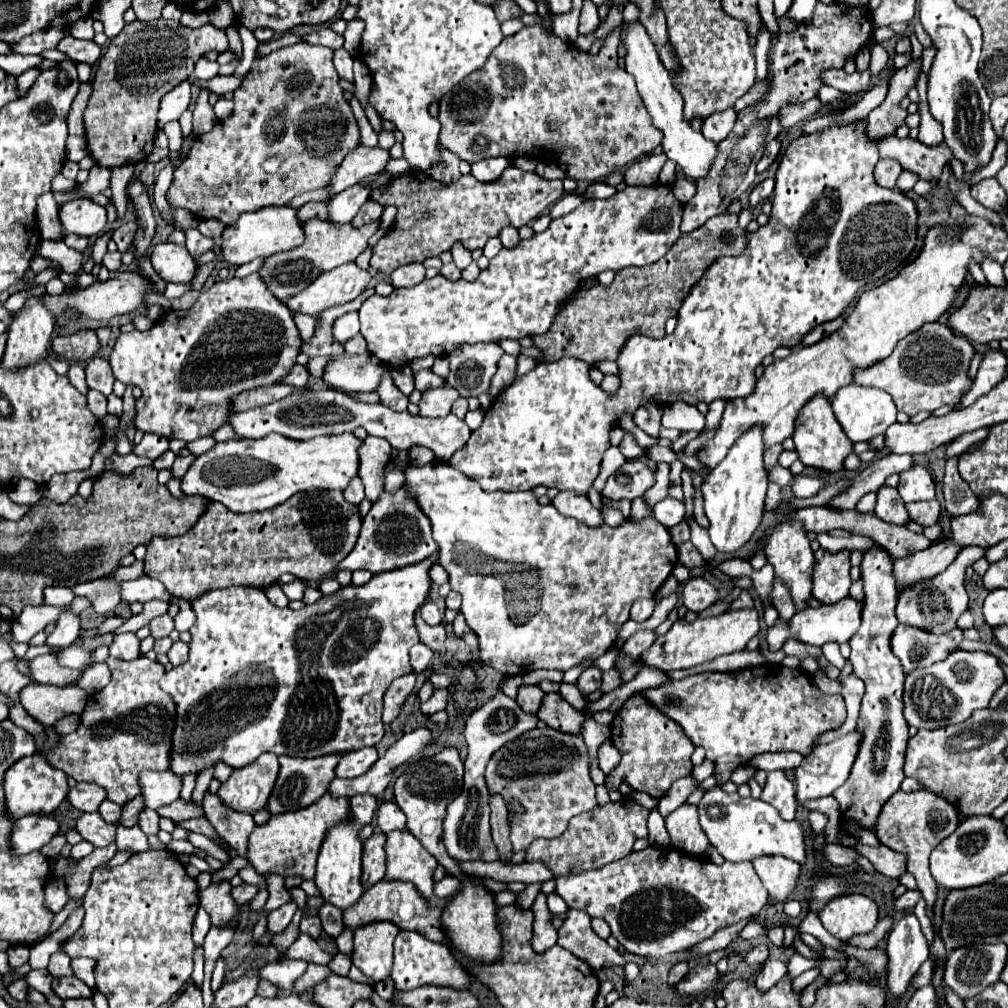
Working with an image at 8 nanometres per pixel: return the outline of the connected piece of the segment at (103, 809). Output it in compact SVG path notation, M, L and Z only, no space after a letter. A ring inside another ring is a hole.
M106 799L106 801L100 805L98 813L100 813L100 815L106 819L106 823L118 825L118 819L120 819L120 815L122 815L122 807L120 807L118 803L114 803L114 801Z

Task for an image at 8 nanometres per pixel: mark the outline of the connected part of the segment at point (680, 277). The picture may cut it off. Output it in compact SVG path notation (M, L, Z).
M718 215L698 227L694 233L680 235L678 243L650 267L630 267L618 271L610 287L594 287L576 291L564 309L558 313L550 331L534 337L534 345L544 351L544 361L560 361L562 357L576 357L590 367L598 361L616 361L624 341L634 335L664 337L664 323L678 313L682 299L690 287L704 275L706 267L722 255L740 255L746 247L746 231L738 227L738 215Z

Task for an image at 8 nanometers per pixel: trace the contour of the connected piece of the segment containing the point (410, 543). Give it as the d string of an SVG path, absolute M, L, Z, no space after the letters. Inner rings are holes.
M398 489L394 495L384 493L368 511L368 515L362 521L360 537L356 541L356 547L350 551L350 555L338 565L340 569L366 569L370 573L384 573L392 569L400 569L406 565L420 563L422 559L428 559L436 551L436 543L430 535L430 521L428 517L416 507L416 503Z

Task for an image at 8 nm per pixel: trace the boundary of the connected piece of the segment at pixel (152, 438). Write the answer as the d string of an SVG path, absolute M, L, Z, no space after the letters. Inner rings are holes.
M154 433L144 435L142 441L140 441L138 445L134 445L134 449L132 449L134 455L147 457L151 460L160 457L164 451L168 451L168 441L166 441L166 437L154 435Z

